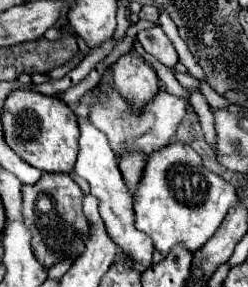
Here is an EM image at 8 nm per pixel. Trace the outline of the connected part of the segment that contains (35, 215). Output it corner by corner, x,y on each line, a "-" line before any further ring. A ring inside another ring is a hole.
43,173
35,185
23,185
23,221
31,231
31,249
35,259
49,269
63,257
77,257
83,253
87,237
87,219
83,215
83,191
71,179
71,175
47,175
-
47,195
47,213
39,209
39,199

